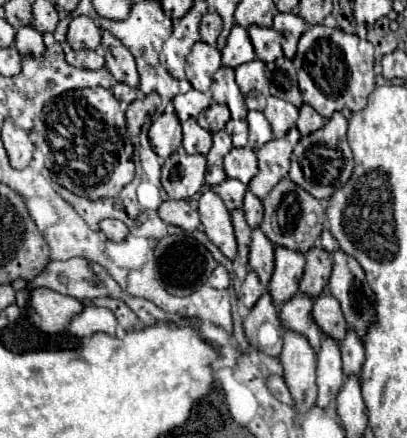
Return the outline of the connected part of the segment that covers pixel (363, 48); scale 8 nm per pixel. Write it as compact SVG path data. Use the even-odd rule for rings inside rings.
M324 24L308 26L298 42L298 52L294 56L294 66L298 70L298 86L306 104L310 104L320 116L330 118L334 112L360 112L366 106L370 92L376 88L374 66L374 46L356 34L346 34L340 28L328 28Z

